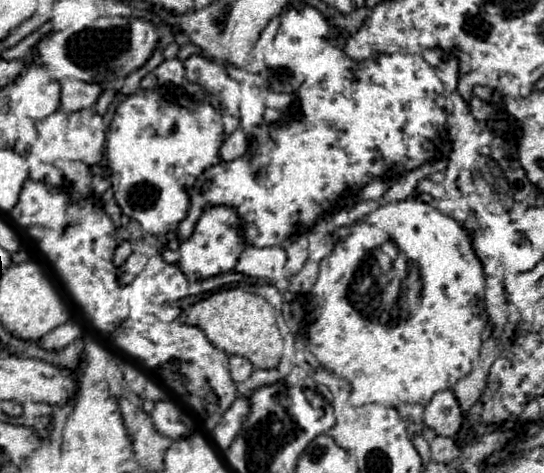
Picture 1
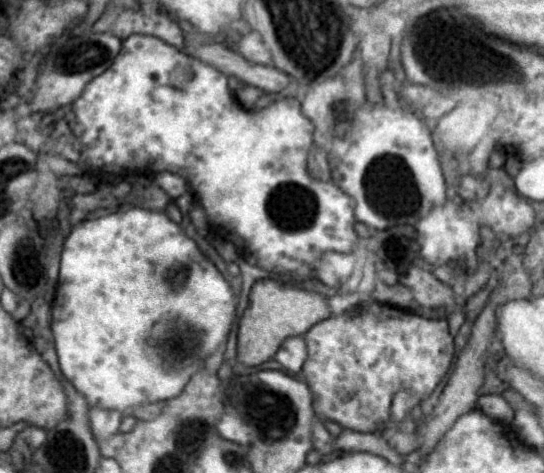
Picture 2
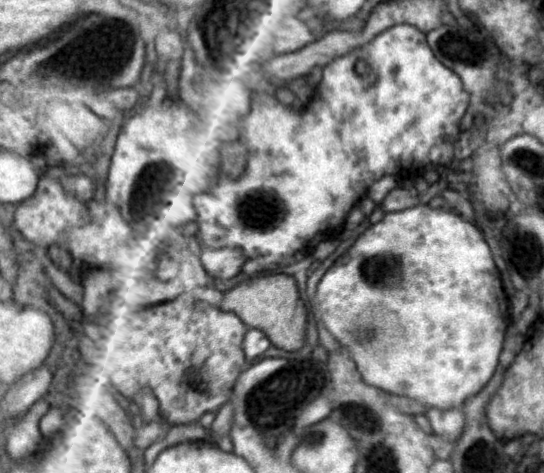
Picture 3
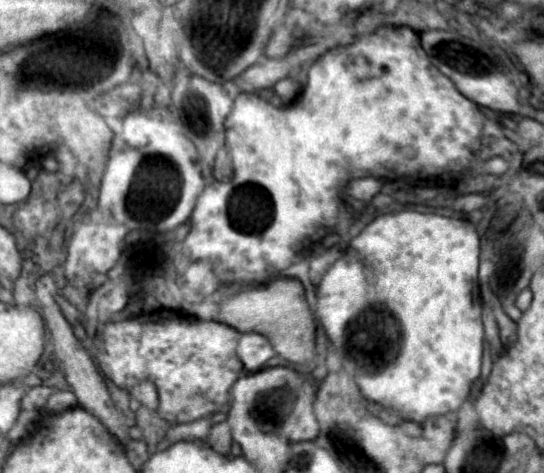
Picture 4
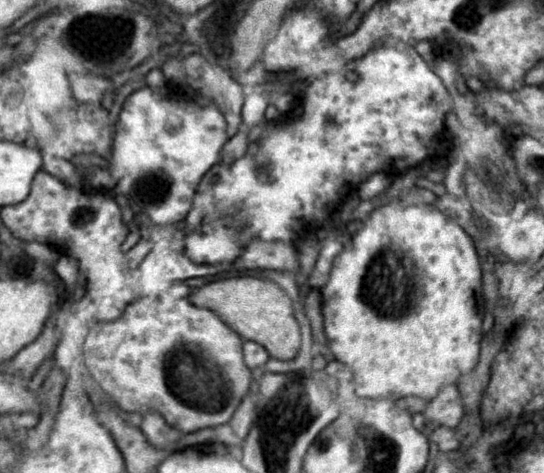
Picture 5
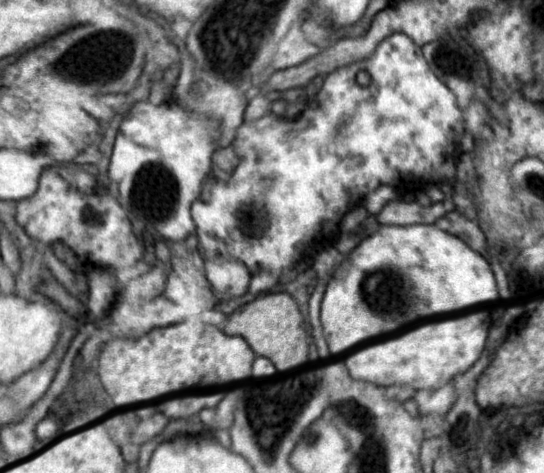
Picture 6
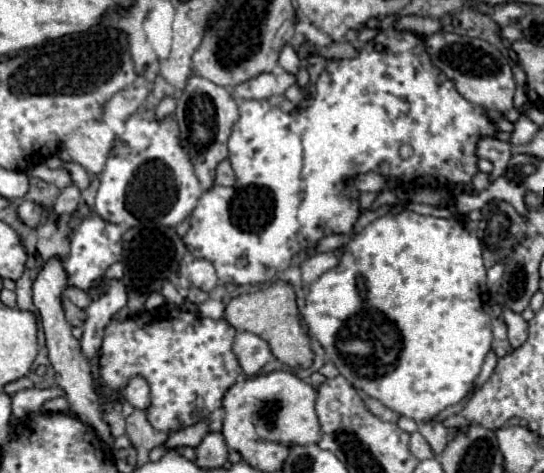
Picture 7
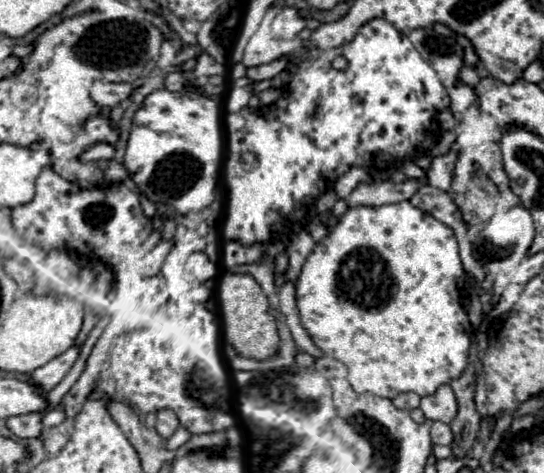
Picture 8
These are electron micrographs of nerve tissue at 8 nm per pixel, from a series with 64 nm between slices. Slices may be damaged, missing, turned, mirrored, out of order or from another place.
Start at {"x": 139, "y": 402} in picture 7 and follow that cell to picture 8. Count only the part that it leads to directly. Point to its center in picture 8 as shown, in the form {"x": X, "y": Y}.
{"x": 167, "y": 422}

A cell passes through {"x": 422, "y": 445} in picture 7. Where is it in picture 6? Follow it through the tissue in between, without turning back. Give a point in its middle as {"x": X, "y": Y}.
{"x": 433, "y": 426}

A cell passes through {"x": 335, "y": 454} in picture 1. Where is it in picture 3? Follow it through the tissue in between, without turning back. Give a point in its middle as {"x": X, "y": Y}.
{"x": 328, "y": 454}

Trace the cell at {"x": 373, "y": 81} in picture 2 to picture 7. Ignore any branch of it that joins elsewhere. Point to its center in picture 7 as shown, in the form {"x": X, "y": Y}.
{"x": 168, "y": 105}

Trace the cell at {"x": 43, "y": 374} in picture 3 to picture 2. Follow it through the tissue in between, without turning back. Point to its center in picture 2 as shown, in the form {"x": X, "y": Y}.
{"x": 532, "y": 390}

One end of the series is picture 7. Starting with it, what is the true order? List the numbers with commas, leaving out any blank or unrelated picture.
7, 4, 2, 3, 6, 8, 5, 1

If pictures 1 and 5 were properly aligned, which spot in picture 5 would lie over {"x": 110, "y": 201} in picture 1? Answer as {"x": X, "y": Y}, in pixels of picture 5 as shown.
{"x": 121, "y": 194}

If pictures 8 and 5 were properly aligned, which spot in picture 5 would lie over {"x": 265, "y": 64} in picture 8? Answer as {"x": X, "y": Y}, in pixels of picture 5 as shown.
{"x": 283, "y": 71}

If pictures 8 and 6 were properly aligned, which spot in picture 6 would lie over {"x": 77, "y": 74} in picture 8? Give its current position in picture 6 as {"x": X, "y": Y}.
{"x": 64, "y": 88}

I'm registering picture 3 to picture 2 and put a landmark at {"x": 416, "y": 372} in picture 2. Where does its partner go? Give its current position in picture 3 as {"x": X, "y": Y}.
{"x": 133, "y": 368}

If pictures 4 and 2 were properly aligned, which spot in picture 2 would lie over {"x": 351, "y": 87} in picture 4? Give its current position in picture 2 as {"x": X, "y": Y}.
{"x": 186, "y": 94}

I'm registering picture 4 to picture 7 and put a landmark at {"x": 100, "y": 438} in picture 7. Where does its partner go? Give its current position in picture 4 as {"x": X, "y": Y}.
{"x": 110, "y": 431}

